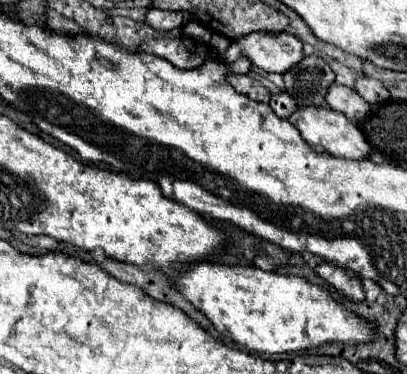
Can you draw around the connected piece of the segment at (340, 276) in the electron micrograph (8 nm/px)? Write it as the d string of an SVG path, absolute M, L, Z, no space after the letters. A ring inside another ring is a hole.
M327 262L315 266L315 274L319 278L323 278L327 284L331 284L339 294L349 298L351 302L363 302L365 294L361 290L361 282L355 274L347 274L345 270L341 270L337 266L331 266Z

